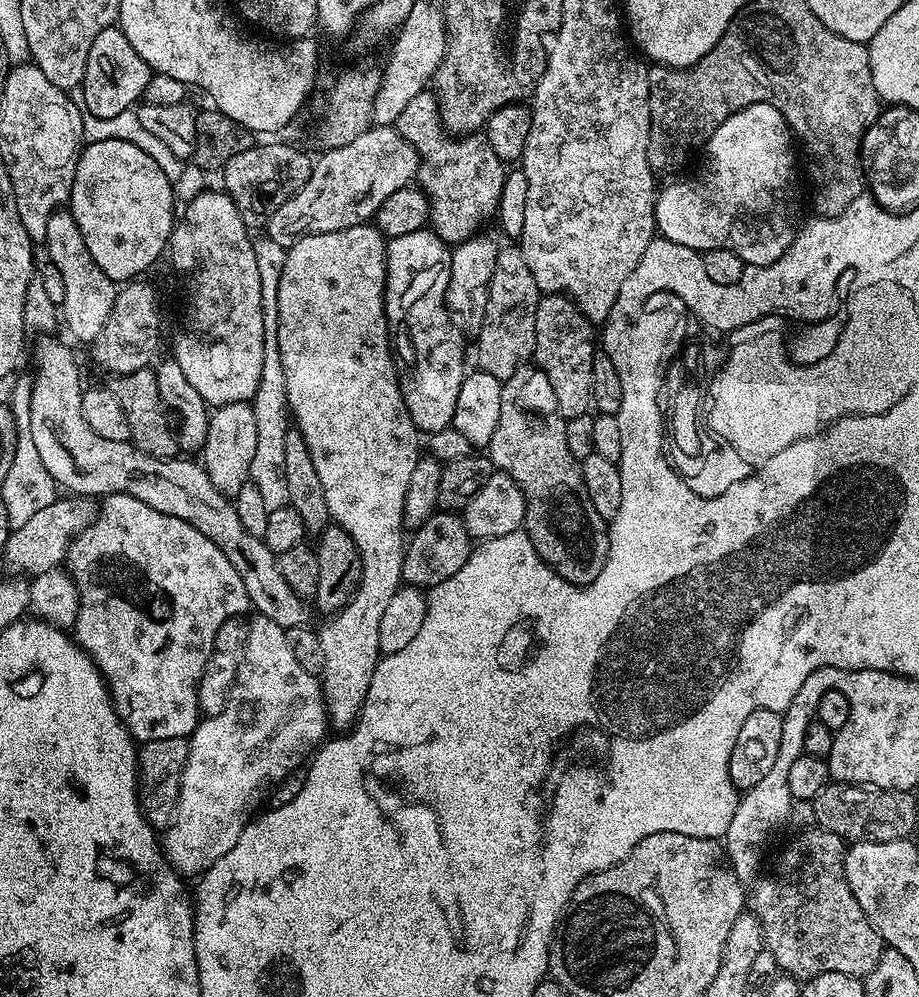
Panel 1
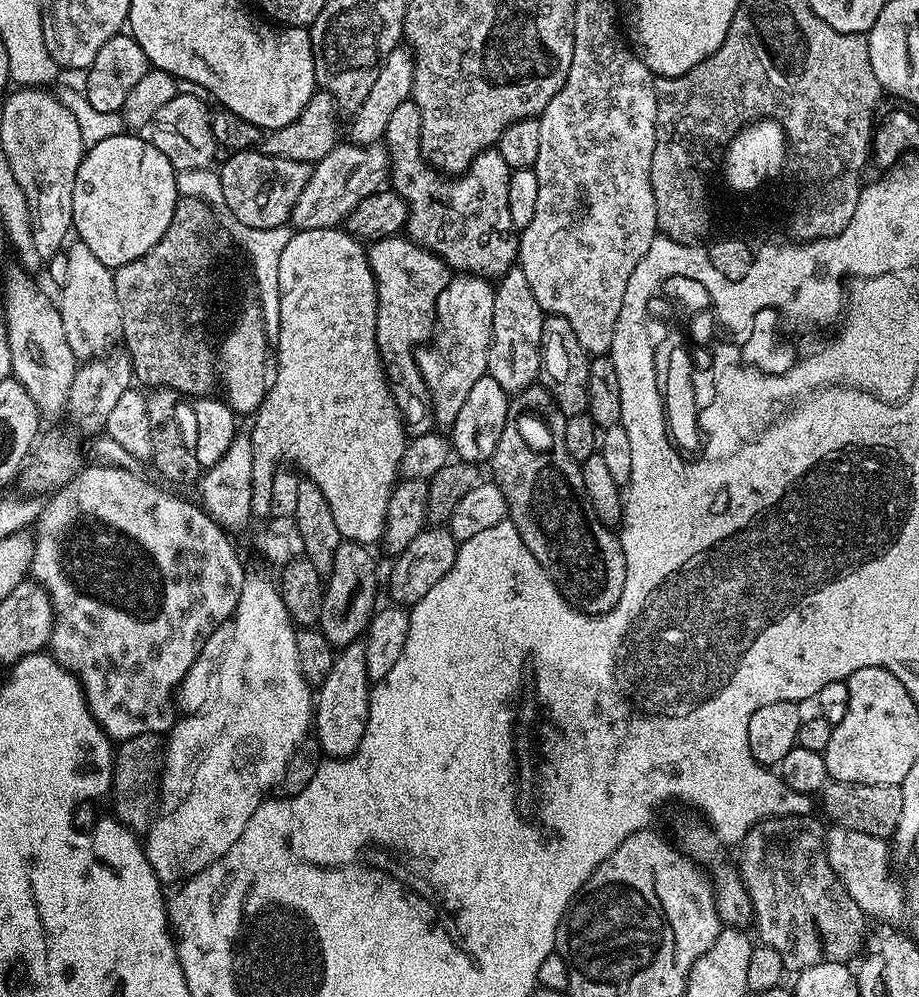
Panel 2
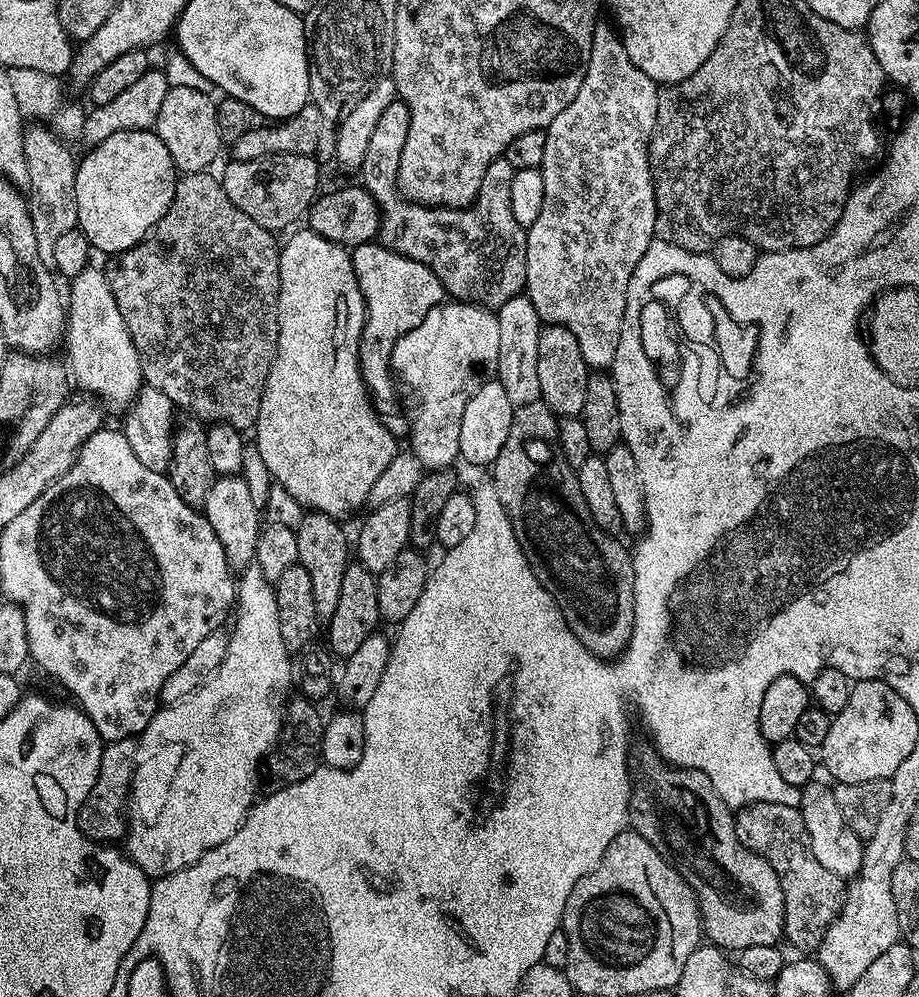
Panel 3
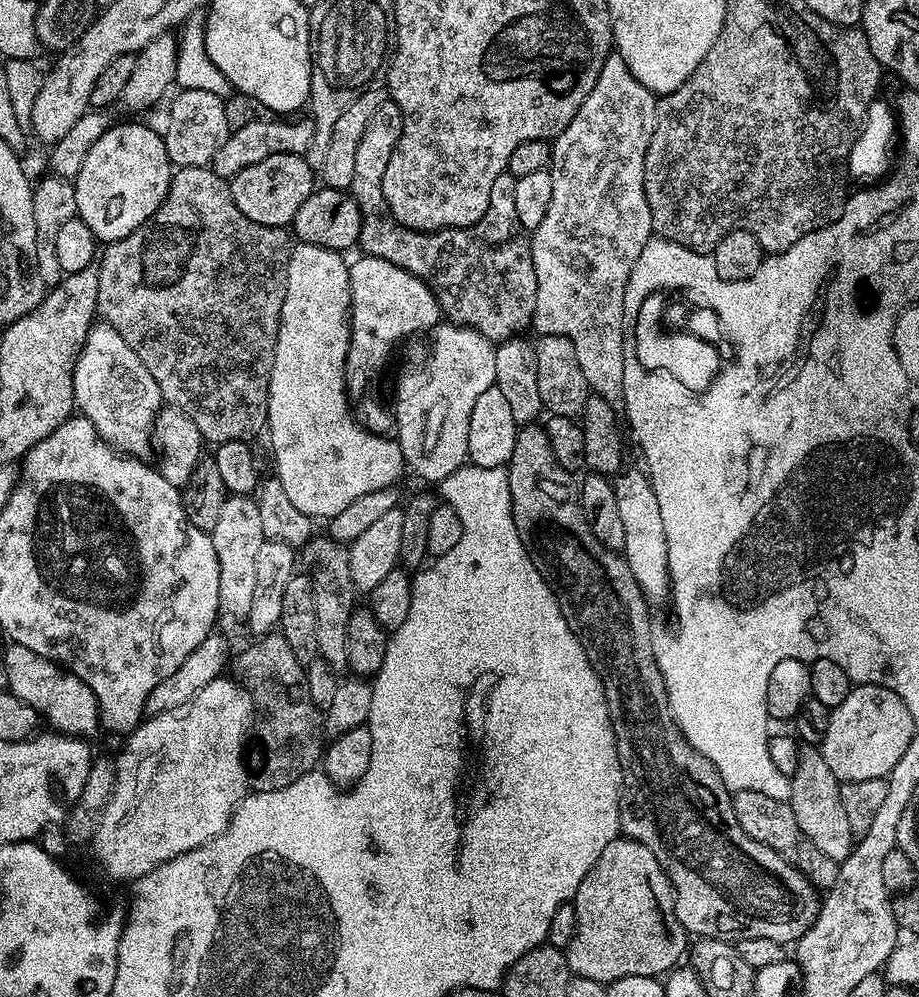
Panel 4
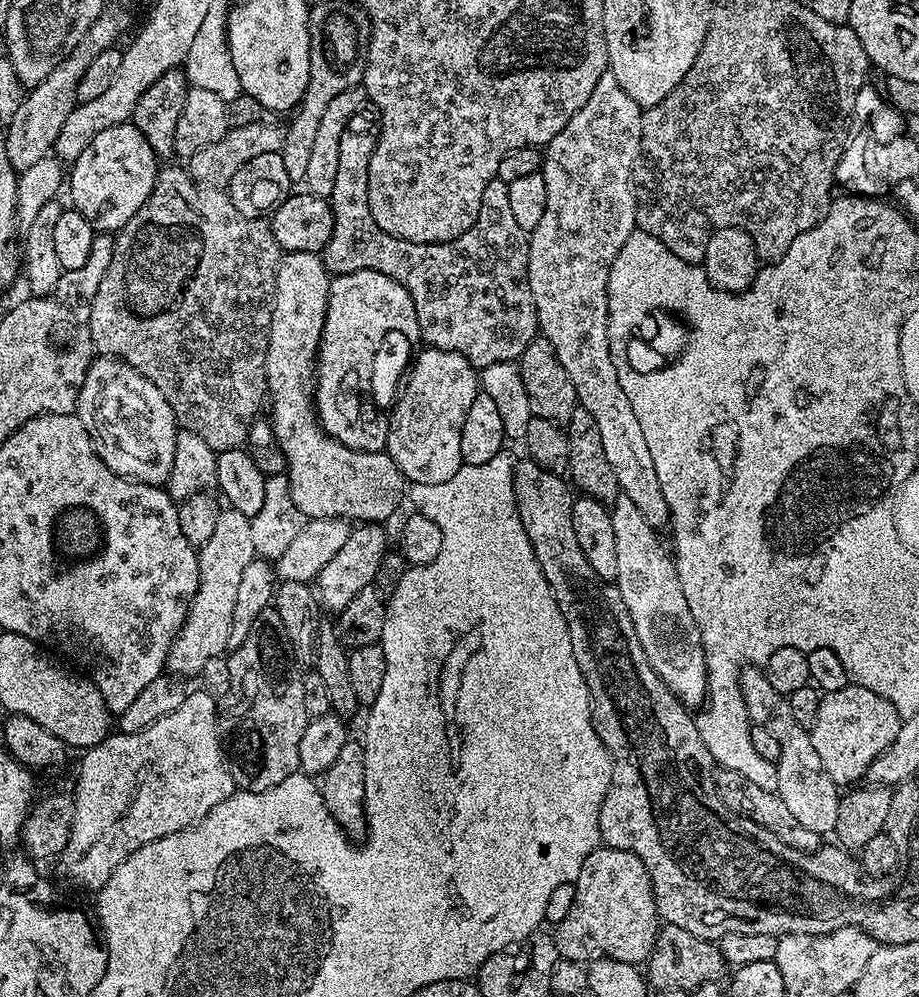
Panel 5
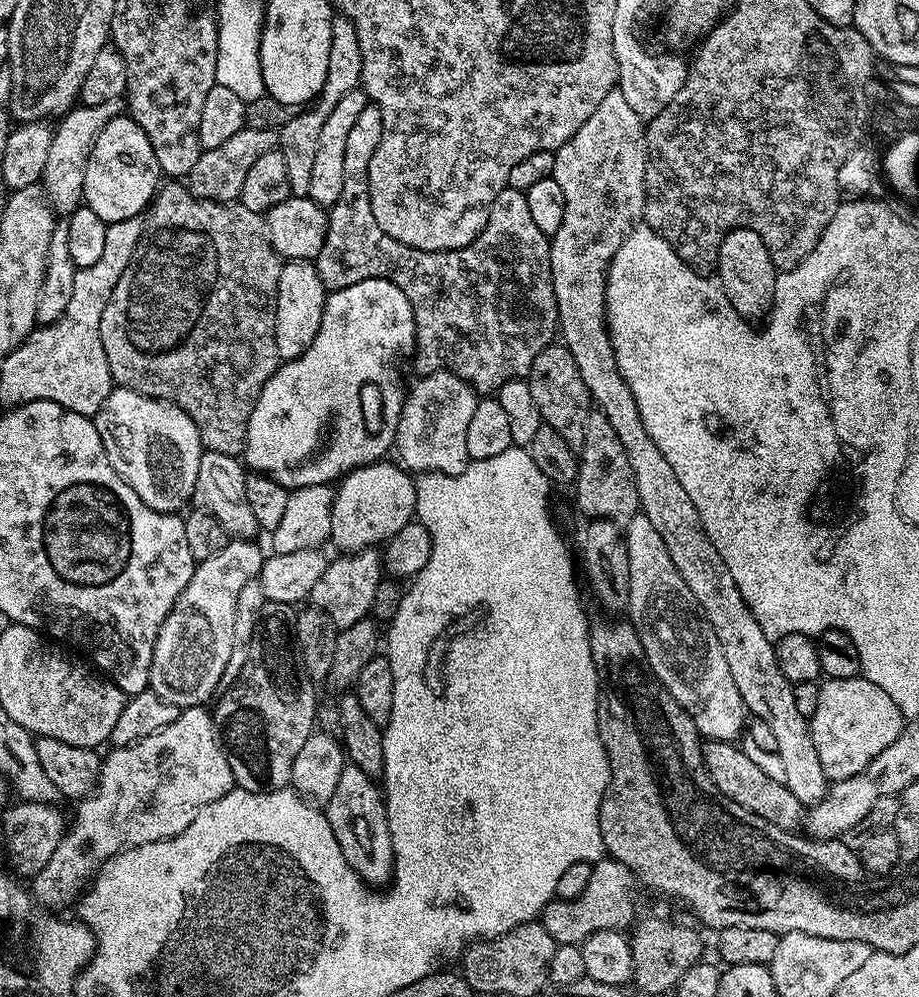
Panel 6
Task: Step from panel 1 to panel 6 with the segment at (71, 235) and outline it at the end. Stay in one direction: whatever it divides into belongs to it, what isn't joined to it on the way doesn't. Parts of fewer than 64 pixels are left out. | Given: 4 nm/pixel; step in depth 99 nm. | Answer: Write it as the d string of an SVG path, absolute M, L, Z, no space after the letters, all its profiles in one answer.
M116 386L103 406L96 411L94 423L98 438L102 438L106 458L110 458L110 466L114 466L114 470L128 483L130 490L134 490L134 494L138 494L138 498L142 498L142 502L146 502L150 510L176 514L181 511L179 508L189 507L194 494L194 482L198 482L198 462L202 445L194 422L178 405Z

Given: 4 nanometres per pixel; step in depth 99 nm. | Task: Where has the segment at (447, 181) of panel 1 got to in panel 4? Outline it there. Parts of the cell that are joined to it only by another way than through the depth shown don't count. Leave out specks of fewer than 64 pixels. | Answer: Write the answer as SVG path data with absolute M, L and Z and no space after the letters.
M386 98L382 106L378 106L374 114L370 114L370 122L366 122L366 132L358 142L358 154L354 154L354 178L350 191L360 207L359 251L365 256L394 262L394 266L402 266L402 270L426 282L428 289L436 296L441 313L451 323L478 330L487 340L493 342L519 337L523 333L520 331L527 329L532 322L536 301L536 275L529 233L518 222L518 210L514 210L516 177L506 171L494 178L494 186L490 186L490 202L486 206L486 214L482 214L482 218L470 226L443 228L437 232L419 232L407 228L394 218L382 194L382 174L386 174L386 162L390 162L390 154L401 134L402 114L396 103L391 98Z

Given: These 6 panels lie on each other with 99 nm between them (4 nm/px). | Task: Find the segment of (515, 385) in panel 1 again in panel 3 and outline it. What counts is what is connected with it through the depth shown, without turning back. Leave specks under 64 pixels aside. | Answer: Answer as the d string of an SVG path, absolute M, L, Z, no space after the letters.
M543 400L533 404L519 405L512 413L510 434L498 453L498 458L490 466L490 482L496 488L498 498L514 526L514 534L534 570L538 582L552 595L560 607L564 621L570 630L586 646L601 658L615 658L628 647L632 636L632 623L636 620L636 596L634 594L634 566L632 552L624 549L617 537L604 532L592 521L586 498L578 490L576 470L564 460L559 447L551 439L555 437L558 417L550 411Z

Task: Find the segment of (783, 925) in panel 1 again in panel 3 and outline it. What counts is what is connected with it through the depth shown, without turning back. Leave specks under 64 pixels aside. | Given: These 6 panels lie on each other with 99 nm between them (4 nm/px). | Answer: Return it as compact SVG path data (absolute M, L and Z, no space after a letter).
M758 802L747 804L745 808L735 813L736 833L738 842L758 854L770 864L774 874L778 874L780 885L784 891L784 934L783 939L789 940L796 948L819 949L826 930L831 926L832 920L840 911L842 903L841 877L830 874L818 858L814 858L814 850L810 846L810 834L806 834L806 822L802 818L799 808L782 806L778 802Z

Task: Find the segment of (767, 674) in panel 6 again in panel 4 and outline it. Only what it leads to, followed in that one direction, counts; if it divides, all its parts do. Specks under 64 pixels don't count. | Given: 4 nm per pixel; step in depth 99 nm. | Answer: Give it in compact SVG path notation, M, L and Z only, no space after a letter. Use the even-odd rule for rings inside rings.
M610 54L602 66L602 74L598 74L598 82L594 82L594 90L582 102L578 114L555 137L552 144L552 163L550 171L554 182L554 191L550 198L550 207L546 210L546 218L534 229L530 236L532 246L532 261L534 262L534 274L536 275L536 301L534 302L534 314L530 325L531 331L536 331L540 336L565 336L570 338L574 346L574 354L578 354L578 366L582 366L582 374L586 374L586 382L589 389L595 395L606 398L614 406L622 400L624 387L622 386L622 374L624 373L624 295L628 279L632 273L634 262L638 262L638 254L642 254L642 246L646 246L648 240L653 239L652 219L650 218L650 206L646 202L646 190L644 189L644 163L646 162L646 150L650 146L650 138L654 134L656 125L656 102L657 97L634 74L630 74L630 66L618 54ZM808 746L800 753L798 770L790 777L792 782L792 799L790 801L794 810L794 818L798 818L798 826L804 832L804 837L826 858L837 862L845 860L854 847L854 837L850 830L850 821L846 819L846 809L842 807L840 797L841 781L837 780L834 770L826 766L823 751Z

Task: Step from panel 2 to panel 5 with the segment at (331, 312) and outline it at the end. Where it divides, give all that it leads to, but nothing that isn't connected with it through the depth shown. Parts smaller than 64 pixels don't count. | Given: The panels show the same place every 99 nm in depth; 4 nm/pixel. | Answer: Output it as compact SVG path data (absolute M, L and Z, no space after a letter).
M289 252L281 259L276 287L276 309L272 315L272 329L268 339L268 387L275 437L284 440L284 454L288 458L286 475L293 500L305 502L306 512L312 518L340 518L349 522L384 522L396 512L404 500L406 481L400 468L387 451L363 452L348 448L329 436L318 419L314 407L314 373L318 368L318 353L328 318L330 273L323 259L315 252Z

